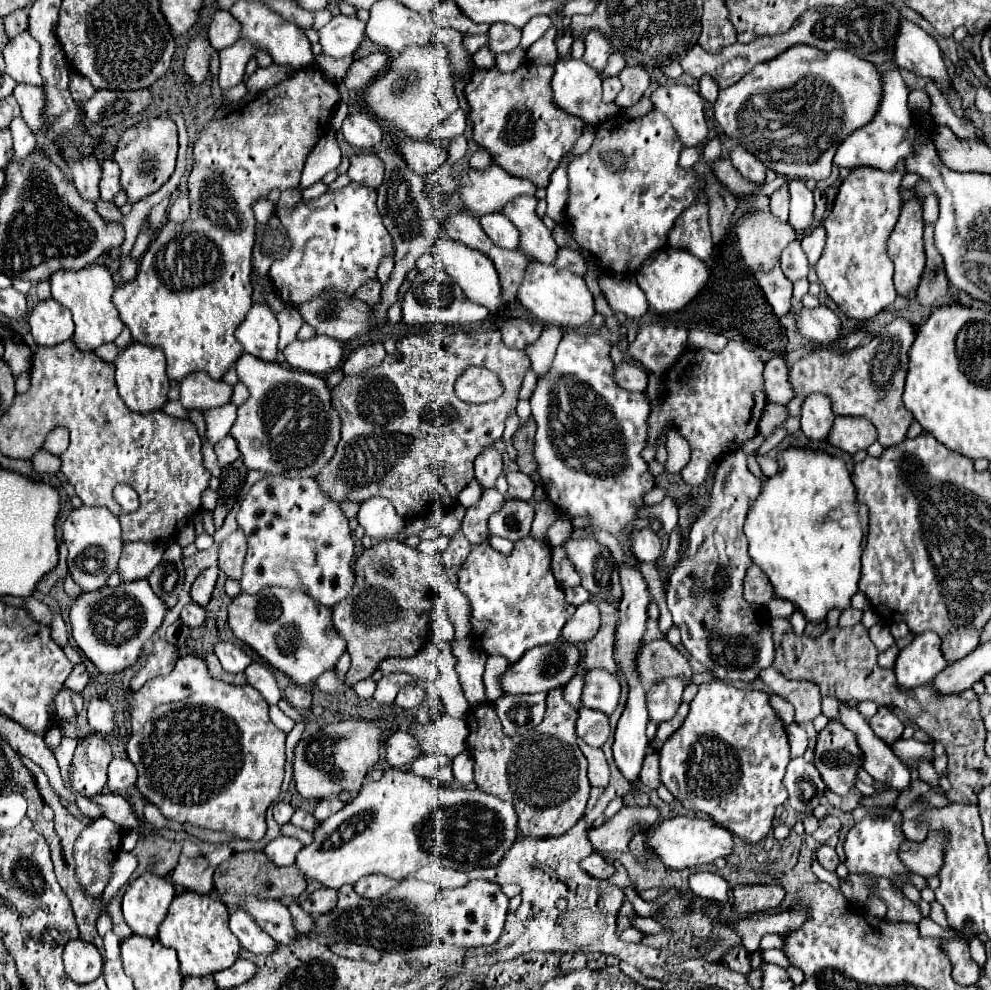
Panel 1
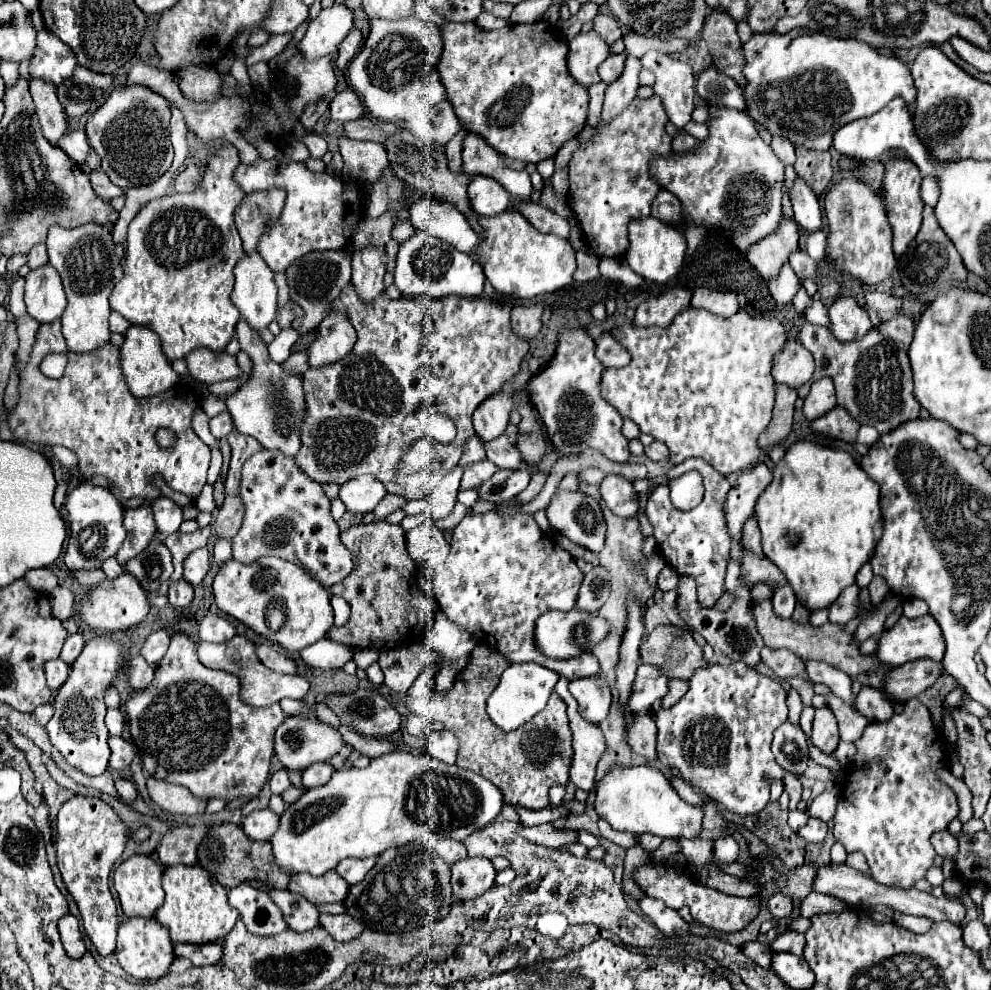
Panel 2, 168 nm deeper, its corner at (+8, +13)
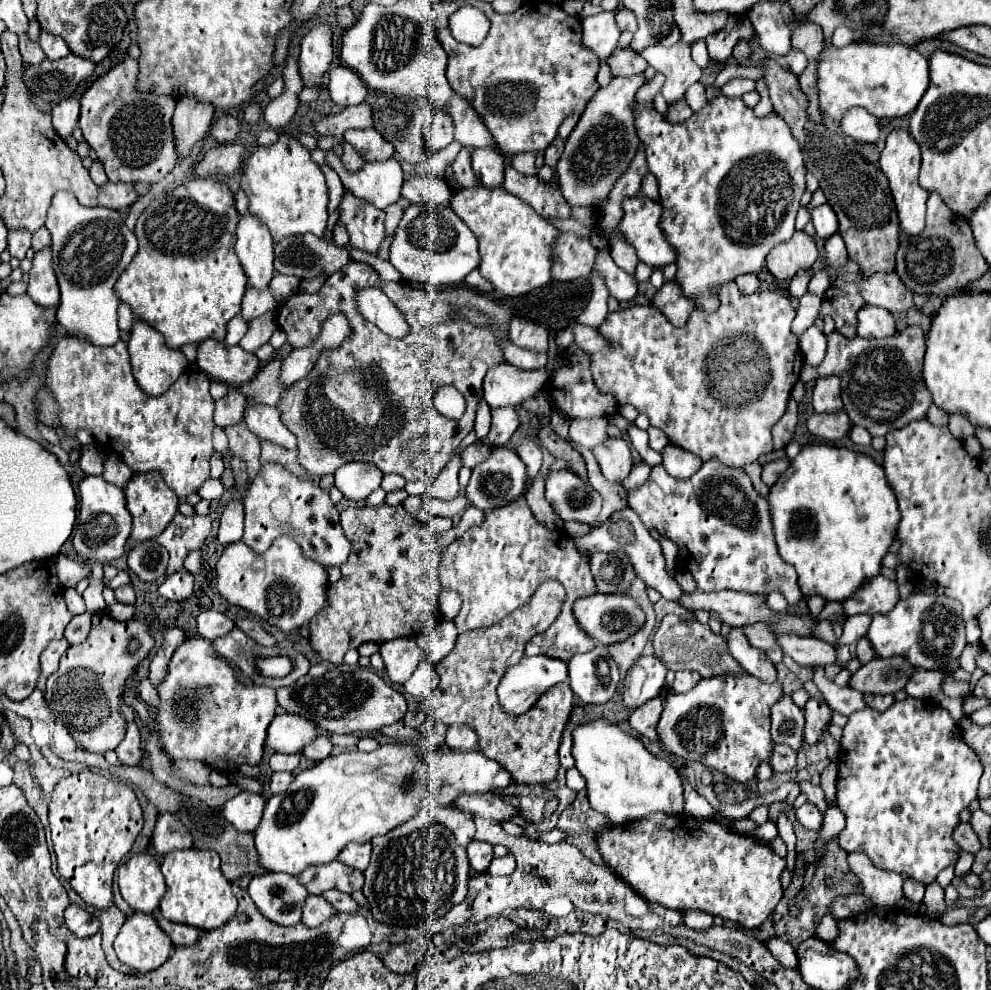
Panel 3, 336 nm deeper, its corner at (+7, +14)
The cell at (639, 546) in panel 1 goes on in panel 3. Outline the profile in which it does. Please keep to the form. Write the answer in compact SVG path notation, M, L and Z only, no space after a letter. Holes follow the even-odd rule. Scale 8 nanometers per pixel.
M607 436L607 440L593 448L593 454L601 466L601 472L611 482L623 482L633 468L633 454L629 442L621 436Z

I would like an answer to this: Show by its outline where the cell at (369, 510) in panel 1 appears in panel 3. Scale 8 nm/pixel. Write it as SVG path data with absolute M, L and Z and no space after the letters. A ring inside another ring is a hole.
M347 462L335 470L335 486L345 498L361 502L379 488L383 472L371 462Z

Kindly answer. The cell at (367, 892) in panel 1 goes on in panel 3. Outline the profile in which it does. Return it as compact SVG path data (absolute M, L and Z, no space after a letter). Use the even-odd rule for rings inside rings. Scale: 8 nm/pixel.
M351 842L339 854L341 862L347 862L347 866L355 866L359 870L365 870L369 866L369 858L371 858L371 842L363 842L363 844Z

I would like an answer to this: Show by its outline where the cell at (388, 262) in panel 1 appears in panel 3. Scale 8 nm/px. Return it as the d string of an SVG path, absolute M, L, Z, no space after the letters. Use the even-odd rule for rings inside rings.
M329 150L327 165L337 172L345 188L349 188L355 196L373 204L379 210L385 210L401 198L403 170L395 158L365 162L361 170L347 172L340 158Z

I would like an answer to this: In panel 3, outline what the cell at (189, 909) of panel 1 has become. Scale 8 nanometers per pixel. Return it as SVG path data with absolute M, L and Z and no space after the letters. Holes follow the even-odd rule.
M195 846L185 850L171 850L165 854L161 870L167 880L167 892L161 898L159 910L167 920L183 922L199 930L211 930L223 926L229 922L229 918L235 916L237 898L231 892L231 882L221 872L219 854L213 850L199 850Z

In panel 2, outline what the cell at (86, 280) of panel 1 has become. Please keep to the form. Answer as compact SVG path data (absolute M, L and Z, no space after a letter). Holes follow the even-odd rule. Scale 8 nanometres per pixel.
M90 223L86 227L76 227L74 231L52 227L46 239L46 249L48 249L48 263L62 277L64 291L68 297L68 307L60 321L62 321L62 335L70 351L84 353L102 343L108 343L110 339L108 315L112 311L108 305L108 295L118 283L118 279L122 279L120 261L114 255L112 229Z

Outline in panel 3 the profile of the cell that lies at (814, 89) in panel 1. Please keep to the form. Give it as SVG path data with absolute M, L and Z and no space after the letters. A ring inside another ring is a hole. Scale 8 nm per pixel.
M825 44L819 58L819 104L835 124L851 106L863 106L877 118L899 118L911 114L929 86L929 60L915 46L891 44L847 44L835 48Z

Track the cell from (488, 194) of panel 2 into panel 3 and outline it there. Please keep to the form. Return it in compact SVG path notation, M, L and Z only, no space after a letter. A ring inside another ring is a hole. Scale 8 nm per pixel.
M479 148L471 152L471 162L473 170L477 172L481 184L485 188L499 188L503 184L503 170L505 170L505 160L499 150L487 150Z

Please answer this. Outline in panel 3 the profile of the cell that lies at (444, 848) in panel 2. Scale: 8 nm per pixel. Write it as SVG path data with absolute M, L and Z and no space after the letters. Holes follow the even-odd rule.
M439 806L437 808L437 820L453 830L455 840L461 846L467 846L473 840L475 822L473 822L473 814L471 812L465 812L465 810L459 810L459 808L451 808L451 806L447 806L447 808Z

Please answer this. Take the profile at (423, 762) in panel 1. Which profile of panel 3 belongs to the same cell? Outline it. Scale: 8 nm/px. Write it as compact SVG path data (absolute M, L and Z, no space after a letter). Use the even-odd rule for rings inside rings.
M453 724L447 730L447 746L457 752L471 752L479 750L479 738L471 726Z

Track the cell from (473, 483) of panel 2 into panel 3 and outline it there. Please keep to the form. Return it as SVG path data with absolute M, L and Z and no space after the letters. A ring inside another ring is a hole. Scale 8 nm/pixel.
M477 440L471 446L463 448L463 452L461 452L463 466L475 468L475 462L481 462L483 458L487 458L487 450L489 450L489 446L485 442L481 442L481 440Z

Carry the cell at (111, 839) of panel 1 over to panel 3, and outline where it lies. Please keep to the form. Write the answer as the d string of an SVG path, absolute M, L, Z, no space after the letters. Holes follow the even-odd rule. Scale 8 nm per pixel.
M95 770L69 774L51 792L49 826L59 874L69 880L85 904L97 912L109 908L113 904L113 874L143 828L143 812L133 788Z

